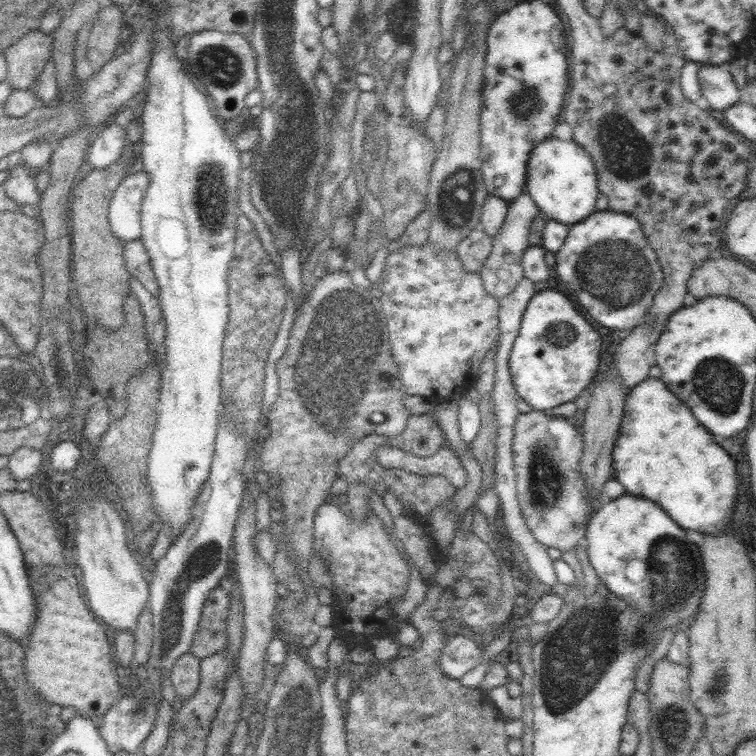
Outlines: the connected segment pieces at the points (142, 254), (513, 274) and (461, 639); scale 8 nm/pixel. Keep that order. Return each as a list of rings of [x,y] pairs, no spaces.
[[[137,239],[124,243],[124,261],[126,261],[124,262],[126,269],[130,272],[130,278],[133,276],[152,296],[159,297],[158,281],[152,271],[152,263],[150,263],[150,257],[148,257],[142,240]]]
[[[527,187],[523,193],[509,203],[509,209],[506,220],[500,232],[492,238],[492,245],[489,247],[492,254],[488,260],[484,262],[481,269],[484,289],[488,291],[488,295],[498,300],[508,297],[516,289],[516,285],[525,277],[523,273],[523,256],[524,252],[529,248],[529,235],[532,222],[541,212],[537,204],[532,200]]]
[[[465,631],[447,639],[440,658],[441,667],[452,679],[459,679],[482,662],[483,648],[480,641]]]

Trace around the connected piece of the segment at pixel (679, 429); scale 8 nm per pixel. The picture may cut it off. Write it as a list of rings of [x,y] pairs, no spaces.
[[[650,374],[639,385],[636,385],[631,393],[627,394],[626,404],[624,405],[624,414],[620,425],[620,432],[616,439],[612,453],[613,476],[618,480],[627,492],[631,495],[639,495],[645,499],[653,500],[672,518],[675,523],[684,530],[696,530],[696,532],[712,533],[718,536],[720,533],[725,533],[730,524],[733,524],[734,508],[736,508],[736,494],[738,494],[738,474],[736,474],[736,462],[730,458],[730,454],[714,442],[712,434],[698,422],[691,408],[684,404],[673,392],[668,390],[666,384],[658,376]]]

